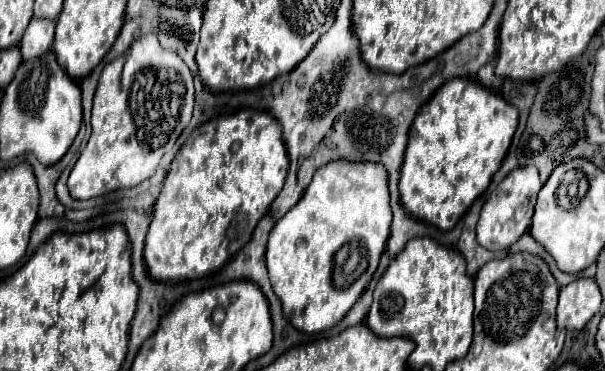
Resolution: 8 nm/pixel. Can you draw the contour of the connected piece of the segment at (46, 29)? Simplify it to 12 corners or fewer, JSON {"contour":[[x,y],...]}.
{"contour":[[34,17],[20,41],[22,57],[48,53],[54,21]]}

